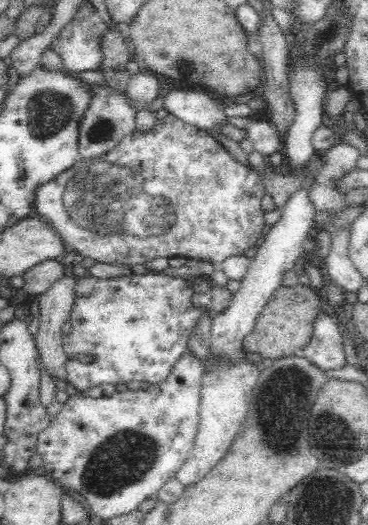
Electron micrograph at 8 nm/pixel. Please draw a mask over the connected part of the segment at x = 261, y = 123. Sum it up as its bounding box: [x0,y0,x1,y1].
[245,117,283,159]

